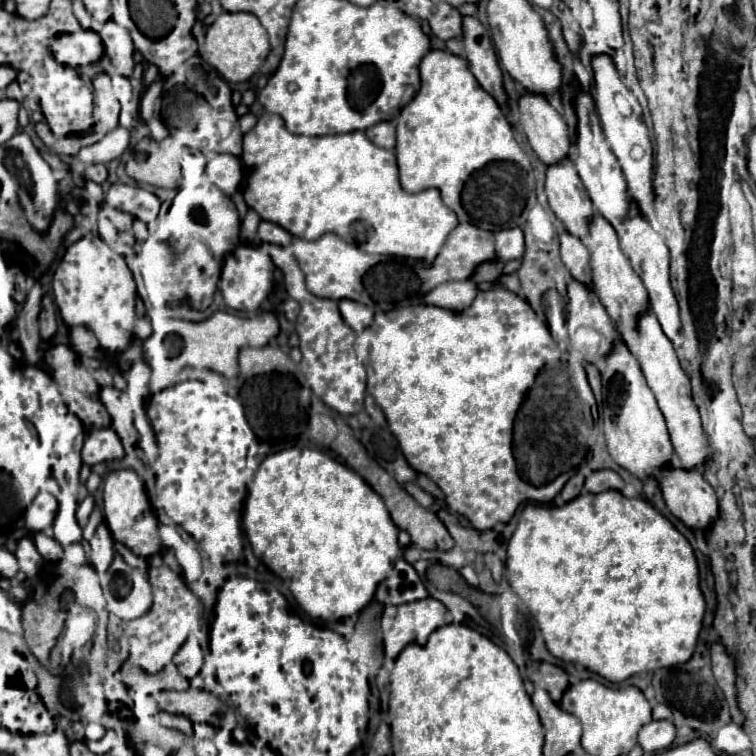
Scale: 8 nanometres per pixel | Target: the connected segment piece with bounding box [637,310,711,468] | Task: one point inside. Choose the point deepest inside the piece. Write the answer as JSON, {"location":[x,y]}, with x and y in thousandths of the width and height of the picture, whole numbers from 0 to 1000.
{"location":[886,508]}

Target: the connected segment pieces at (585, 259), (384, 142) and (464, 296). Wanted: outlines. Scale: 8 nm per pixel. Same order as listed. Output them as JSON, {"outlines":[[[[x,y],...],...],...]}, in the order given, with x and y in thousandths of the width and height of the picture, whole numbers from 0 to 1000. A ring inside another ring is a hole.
{"outlines":[[[[753,307],[739,310],[742,320],[742,341],[755,365],[776,378],[782,378],[782,354],[779,354],[779,331],[769,323],[766,315]]],[[[520,159],[517,161],[501,161],[491,169],[485,169],[483,177],[493,190],[499,190],[504,196],[512,196],[512,198],[522,196],[522,161]]],[[[599,370],[599,373],[586,373],[578,381],[573,381],[567,389],[560,392],[560,399],[607,413],[607,410],[615,410],[626,399],[631,386],[634,381],[623,370],[610,370],[610,373]]]]}

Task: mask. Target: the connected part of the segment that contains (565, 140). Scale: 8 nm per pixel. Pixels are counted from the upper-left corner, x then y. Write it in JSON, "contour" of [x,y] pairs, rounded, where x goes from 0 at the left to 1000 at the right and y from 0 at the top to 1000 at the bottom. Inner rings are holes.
{"contour":[[[692,124],[687,130],[687,156],[697,188],[724,220],[750,206],[755,193],[750,164],[718,124]]]}

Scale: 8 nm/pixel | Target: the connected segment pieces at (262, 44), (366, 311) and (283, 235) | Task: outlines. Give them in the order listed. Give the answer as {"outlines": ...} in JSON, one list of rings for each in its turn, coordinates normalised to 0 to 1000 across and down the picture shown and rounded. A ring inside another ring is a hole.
{"outlines":[[[[292,16],[274,40],[274,71],[282,90],[287,90],[303,108],[321,108],[332,103],[356,71],[353,45],[332,16]]],[[[451,397],[448,399],[448,410],[451,410],[451,418],[454,423],[459,426],[459,431],[475,442],[480,439],[485,431],[491,431],[493,426],[493,413],[488,405],[478,402],[478,399],[470,399],[470,397]]],[[[348,291],[343,296],[343,315],[348,320],[369,323],[369,325],[380,325],[380,323],[388,320],[388,312],[380,304],[374,304],[369,296],[361,296],[361,294],[353,294],[353,291]]]]}

